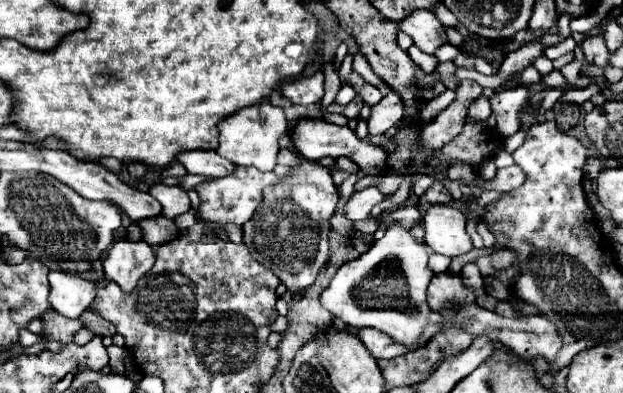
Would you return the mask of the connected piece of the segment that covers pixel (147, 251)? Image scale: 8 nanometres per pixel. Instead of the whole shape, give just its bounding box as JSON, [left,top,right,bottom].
[103,241,155,293]

